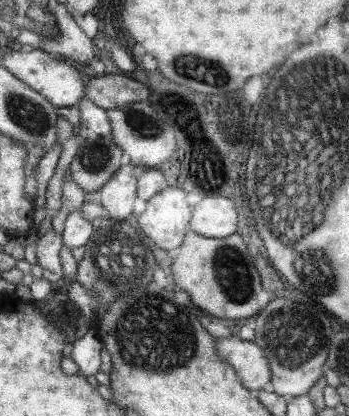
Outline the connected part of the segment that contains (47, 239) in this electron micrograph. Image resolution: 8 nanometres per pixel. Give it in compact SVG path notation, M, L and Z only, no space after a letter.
M51 233L43 236L38 243L38 262L43 268L44 276L53 282L59 282L65 276L65 266L61 250L65 246L63 236Z

